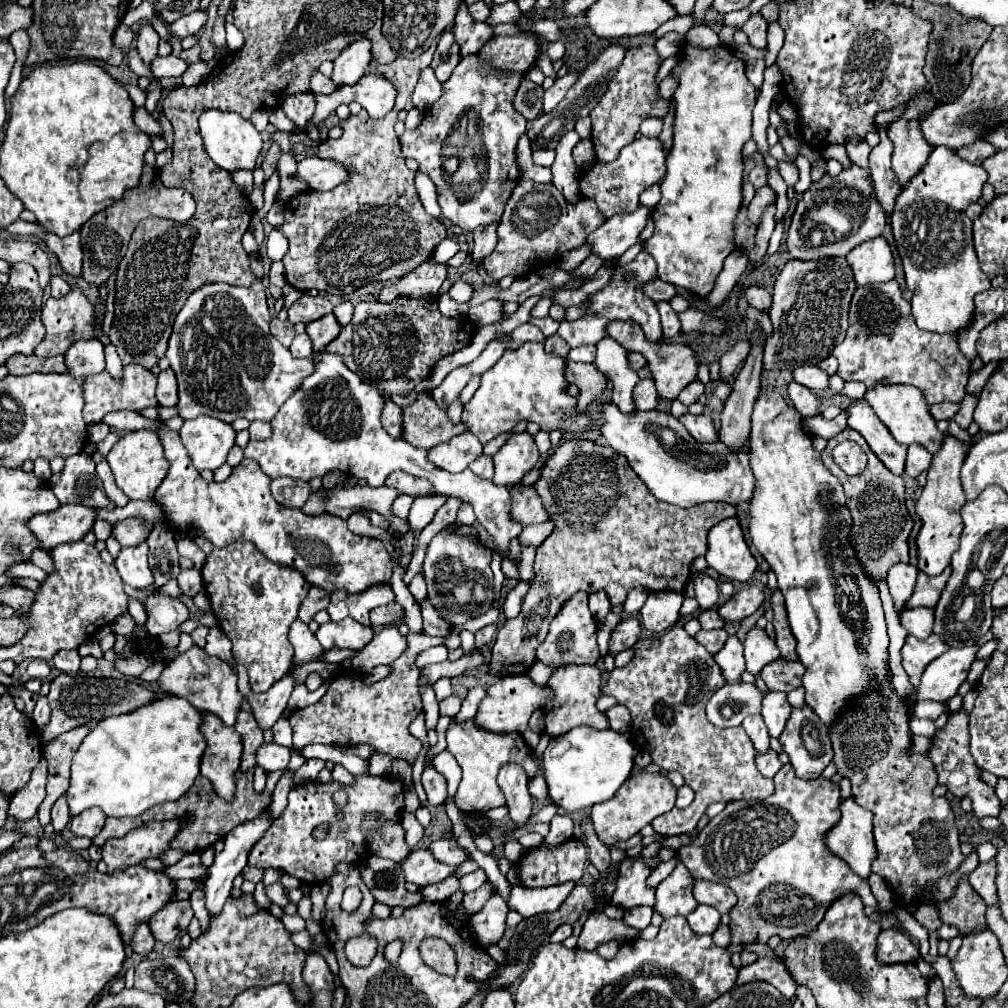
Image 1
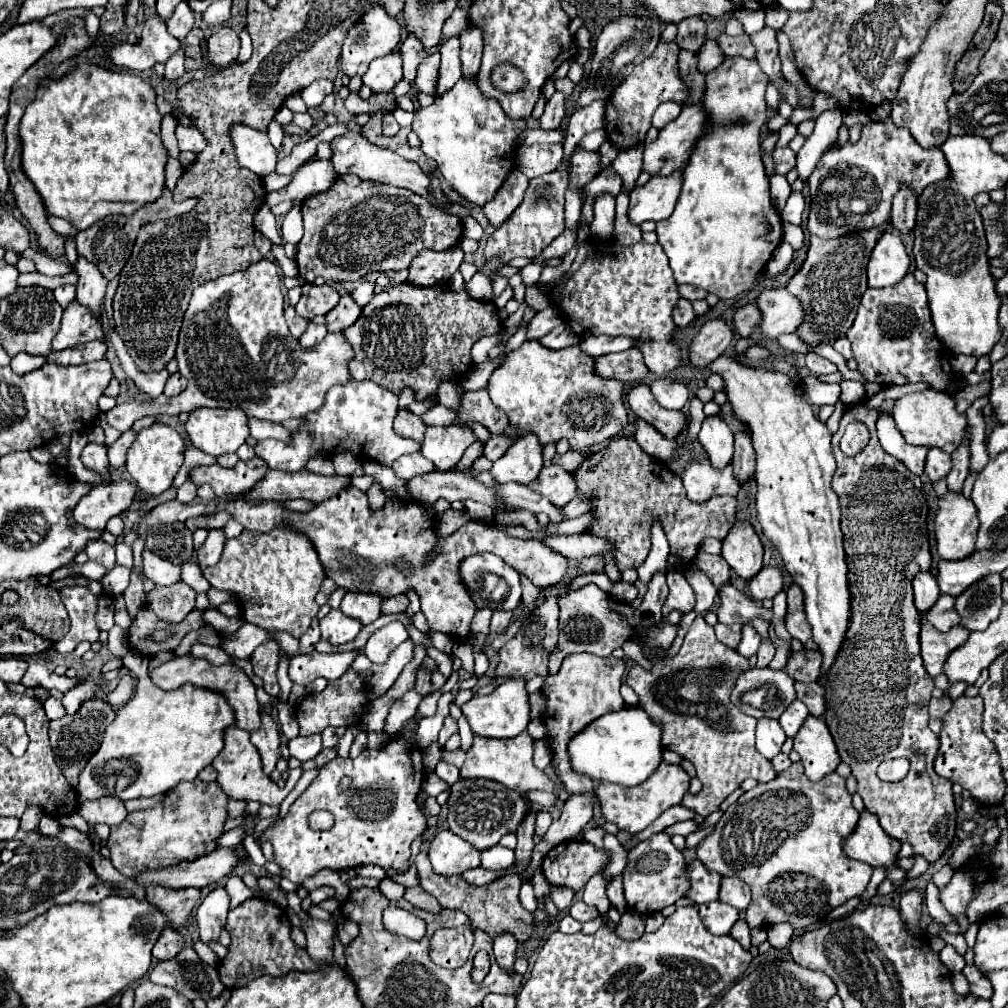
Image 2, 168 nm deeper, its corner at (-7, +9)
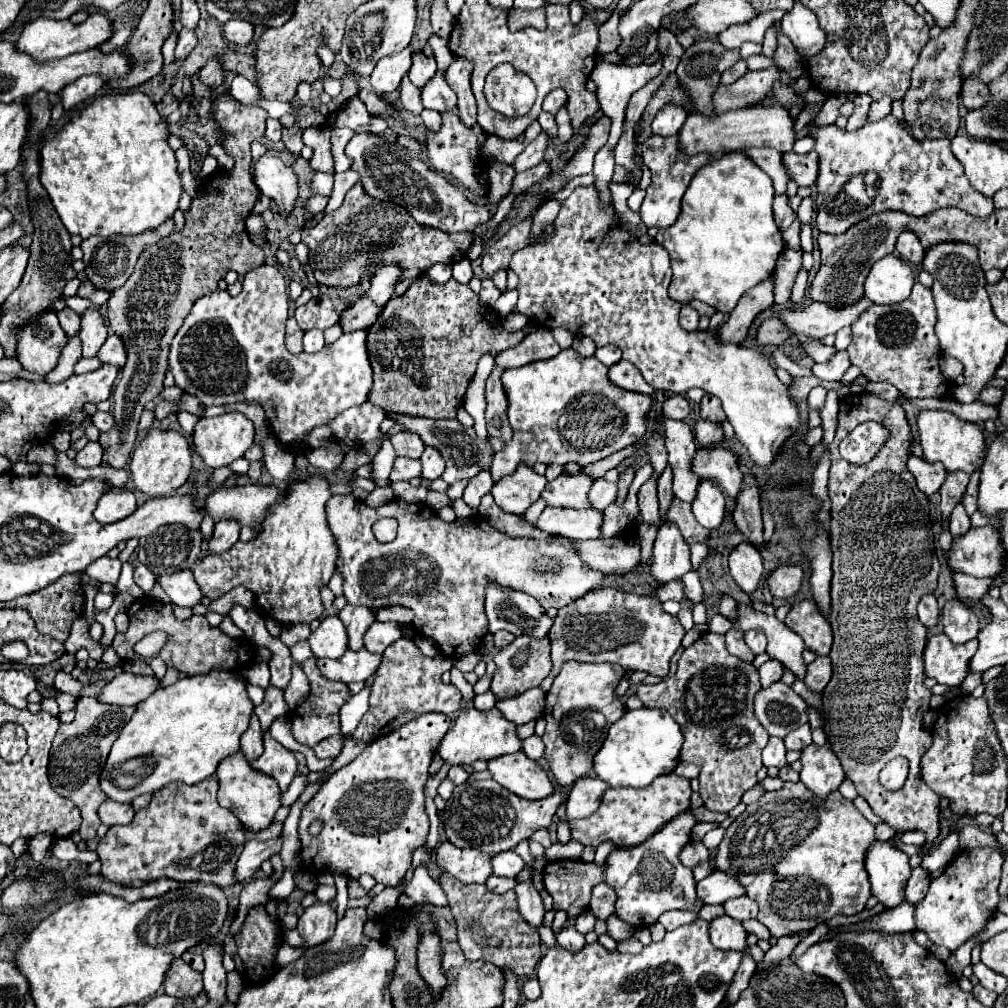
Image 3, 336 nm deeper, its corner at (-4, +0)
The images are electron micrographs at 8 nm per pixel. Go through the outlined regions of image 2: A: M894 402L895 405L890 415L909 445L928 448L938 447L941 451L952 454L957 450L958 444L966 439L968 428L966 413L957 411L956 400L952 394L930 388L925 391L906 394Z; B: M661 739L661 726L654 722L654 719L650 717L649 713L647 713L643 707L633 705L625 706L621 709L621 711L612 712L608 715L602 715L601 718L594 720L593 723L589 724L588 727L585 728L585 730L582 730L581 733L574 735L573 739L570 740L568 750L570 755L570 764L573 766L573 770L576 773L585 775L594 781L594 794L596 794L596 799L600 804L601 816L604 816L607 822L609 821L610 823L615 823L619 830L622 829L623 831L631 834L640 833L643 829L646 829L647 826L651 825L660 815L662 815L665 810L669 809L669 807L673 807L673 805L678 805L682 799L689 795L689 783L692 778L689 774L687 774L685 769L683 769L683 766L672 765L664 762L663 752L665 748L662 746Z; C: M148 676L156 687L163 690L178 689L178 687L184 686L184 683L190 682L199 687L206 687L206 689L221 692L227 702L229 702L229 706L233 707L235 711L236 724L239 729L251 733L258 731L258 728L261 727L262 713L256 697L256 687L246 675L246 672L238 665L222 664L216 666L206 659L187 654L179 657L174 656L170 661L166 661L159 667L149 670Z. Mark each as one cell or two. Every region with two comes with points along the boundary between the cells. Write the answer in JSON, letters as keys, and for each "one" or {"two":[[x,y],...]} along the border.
{"A":"one","B":{"two":[[663,762],[646,779],[633,786],[625,786],[609,781],[600,781],[595,784]]},"C":"one"}

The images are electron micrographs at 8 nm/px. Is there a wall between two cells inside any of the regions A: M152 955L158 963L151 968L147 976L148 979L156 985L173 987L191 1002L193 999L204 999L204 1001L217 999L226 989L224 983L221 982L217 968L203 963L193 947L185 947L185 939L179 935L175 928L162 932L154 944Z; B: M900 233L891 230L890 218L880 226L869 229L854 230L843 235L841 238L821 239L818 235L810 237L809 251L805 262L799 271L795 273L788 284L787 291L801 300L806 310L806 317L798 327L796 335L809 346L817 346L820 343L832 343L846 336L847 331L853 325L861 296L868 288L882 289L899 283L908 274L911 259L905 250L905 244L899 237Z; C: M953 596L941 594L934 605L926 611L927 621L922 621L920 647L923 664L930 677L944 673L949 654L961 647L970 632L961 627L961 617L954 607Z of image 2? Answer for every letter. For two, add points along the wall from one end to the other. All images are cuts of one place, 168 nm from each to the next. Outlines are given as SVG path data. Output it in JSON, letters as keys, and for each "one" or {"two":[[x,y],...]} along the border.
{"A":{"two":[[184,946],[176,958],[160,960],[158,962]]},"B":{"two":[[890,229],[877,240],[869,255],[869,260],[865,267],[868,287]]},"C":{"two":[[927,619],[943,632],[952,626],[959,626]]}}

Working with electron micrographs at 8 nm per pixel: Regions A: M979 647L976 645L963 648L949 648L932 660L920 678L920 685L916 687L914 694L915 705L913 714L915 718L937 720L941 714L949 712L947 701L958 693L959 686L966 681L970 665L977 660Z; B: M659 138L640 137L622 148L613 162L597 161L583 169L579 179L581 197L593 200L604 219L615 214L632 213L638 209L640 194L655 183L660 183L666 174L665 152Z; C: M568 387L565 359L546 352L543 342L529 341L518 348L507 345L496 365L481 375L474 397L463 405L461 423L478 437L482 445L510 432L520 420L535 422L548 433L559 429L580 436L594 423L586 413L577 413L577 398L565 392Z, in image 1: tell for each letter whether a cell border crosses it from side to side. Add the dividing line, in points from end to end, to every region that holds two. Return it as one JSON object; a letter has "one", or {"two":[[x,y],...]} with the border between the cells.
{"A":{"two":[[915,702],[925,699],[946,702]]},"B":"one","C":"one"}

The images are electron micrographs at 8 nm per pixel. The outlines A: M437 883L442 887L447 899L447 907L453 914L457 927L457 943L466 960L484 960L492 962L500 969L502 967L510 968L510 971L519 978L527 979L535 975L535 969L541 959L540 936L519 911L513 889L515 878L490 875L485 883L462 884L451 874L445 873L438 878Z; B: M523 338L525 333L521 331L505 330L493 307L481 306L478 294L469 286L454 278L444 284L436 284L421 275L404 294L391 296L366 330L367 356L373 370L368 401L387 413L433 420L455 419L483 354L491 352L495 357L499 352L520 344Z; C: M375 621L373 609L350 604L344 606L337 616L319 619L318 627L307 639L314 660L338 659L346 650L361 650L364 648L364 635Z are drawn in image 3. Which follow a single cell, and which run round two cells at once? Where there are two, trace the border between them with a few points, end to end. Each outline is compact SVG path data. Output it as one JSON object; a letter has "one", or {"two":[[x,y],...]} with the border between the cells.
{"A":{"two":[[485,883],[485,887],[488,890],[496,893],[512,889]]},"B":"one","C":{"two":[[338,615],[347,634],[349,649]]}}

